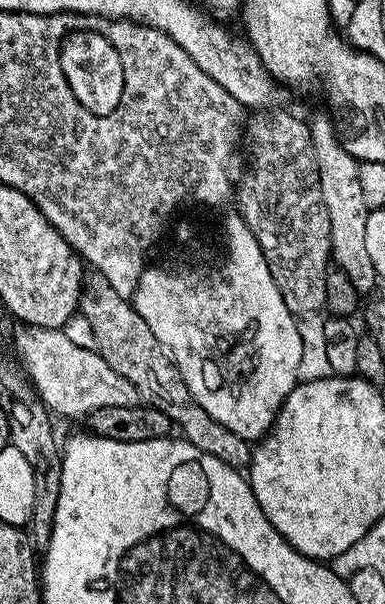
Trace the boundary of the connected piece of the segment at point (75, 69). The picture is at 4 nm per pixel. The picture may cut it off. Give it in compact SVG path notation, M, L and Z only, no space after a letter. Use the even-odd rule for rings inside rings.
M88 30L70 32L61 44L60 57L68 85L86 111L104 116L119 106L124 91L124 71L116 49L102 34Z

